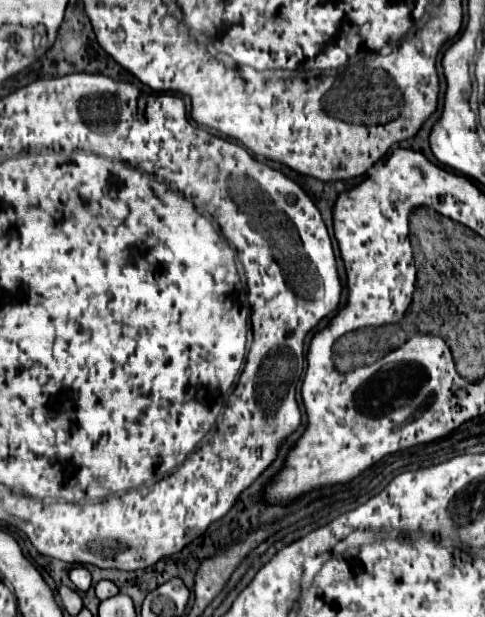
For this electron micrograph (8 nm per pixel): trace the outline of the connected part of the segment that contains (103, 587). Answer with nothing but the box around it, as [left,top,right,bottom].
[96,581,118,601]

